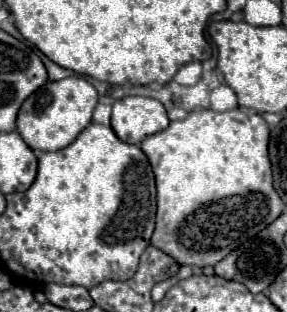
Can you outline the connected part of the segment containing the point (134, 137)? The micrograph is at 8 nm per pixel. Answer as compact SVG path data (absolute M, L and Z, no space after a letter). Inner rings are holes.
M123 97L113 103L111 129L125 143L139 145L143 137L163 131L169 125L161 101L149 97Z

